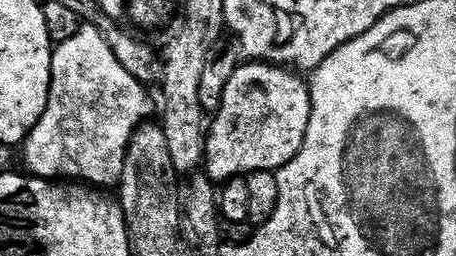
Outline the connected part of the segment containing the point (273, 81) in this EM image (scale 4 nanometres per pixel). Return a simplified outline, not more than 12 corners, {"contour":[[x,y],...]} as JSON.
{"contour":[[246,61],[205,139],[212,183],[276,172],[303,148],[309,83]]}

